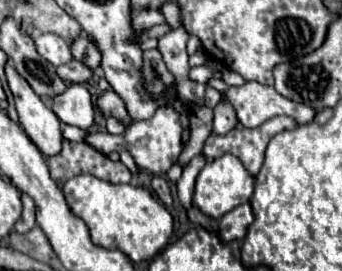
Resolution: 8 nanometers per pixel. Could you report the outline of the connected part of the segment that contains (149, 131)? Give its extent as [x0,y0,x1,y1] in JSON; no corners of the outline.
[85,107,185,175]

